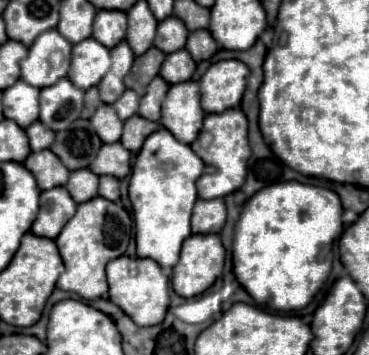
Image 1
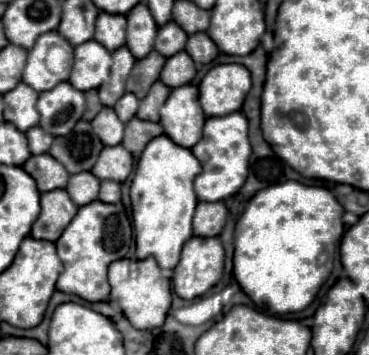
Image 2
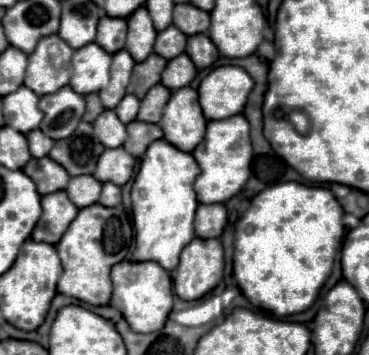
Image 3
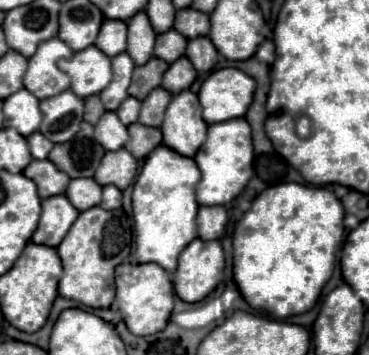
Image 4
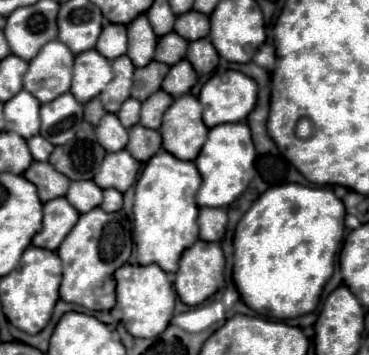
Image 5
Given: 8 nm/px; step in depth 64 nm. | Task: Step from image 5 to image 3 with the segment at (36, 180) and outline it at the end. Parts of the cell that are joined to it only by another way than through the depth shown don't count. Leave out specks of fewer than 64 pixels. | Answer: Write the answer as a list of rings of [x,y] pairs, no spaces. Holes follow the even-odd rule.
[[[32,158],[26,168],[24,168],[24,174],[30,176],[36,186],[38,186],[38,192],[40,196],[46,196],[46,194],[52,194],[52,192],[58,192],[58,190],[64,190],[70,176],[68,172],[64,172],[64,168],[60,168],[60,164],[56,164],[52,158],[44,158],[44,160],[36,160]]]

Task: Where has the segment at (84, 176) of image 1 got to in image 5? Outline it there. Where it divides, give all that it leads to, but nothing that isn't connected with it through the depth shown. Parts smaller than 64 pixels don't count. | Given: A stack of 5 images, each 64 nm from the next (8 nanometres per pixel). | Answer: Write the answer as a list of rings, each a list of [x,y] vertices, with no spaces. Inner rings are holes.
[[[78,180],[78,182],[70,184],[70,188],[66,192],[66,200],[80,214],[84,214],[102,204],[102,188],[96,188],[96,184],[92,180]]]

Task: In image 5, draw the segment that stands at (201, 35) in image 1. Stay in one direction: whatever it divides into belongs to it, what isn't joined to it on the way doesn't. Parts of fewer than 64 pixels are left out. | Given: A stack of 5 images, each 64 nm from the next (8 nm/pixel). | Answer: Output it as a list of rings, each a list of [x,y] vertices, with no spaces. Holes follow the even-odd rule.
[[[208,38],[188,44],[186,60],[196,68],[198,74],[212,74],[218,66],[218,52],[212,48]]]

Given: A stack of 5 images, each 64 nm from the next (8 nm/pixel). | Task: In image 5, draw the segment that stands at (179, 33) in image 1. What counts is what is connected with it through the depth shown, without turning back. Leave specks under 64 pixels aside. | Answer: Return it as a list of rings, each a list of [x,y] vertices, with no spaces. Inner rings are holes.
[[[170,32],[168,36],[162,36],[158,40],[156,60],[172,66],[186,58],[186,48],[188,48],[188,42],[182,36],[176,36],[176,32]]]

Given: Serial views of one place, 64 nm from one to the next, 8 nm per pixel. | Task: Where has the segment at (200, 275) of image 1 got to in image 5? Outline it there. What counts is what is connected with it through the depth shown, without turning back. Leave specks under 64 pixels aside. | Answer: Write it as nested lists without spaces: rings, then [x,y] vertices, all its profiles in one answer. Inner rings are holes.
[[[198,240],[180,258],[174,288],[186,306],[198,306],[224,284],[224,254],[220,244]]]

